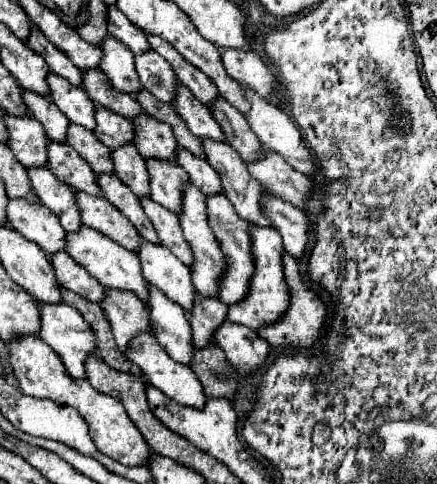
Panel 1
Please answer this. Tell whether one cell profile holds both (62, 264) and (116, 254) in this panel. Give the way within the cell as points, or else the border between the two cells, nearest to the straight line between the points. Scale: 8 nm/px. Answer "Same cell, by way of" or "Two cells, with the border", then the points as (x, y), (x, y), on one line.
Two cells, with the border (65, 250), (89, 275), (95, 277), (106, 288)

